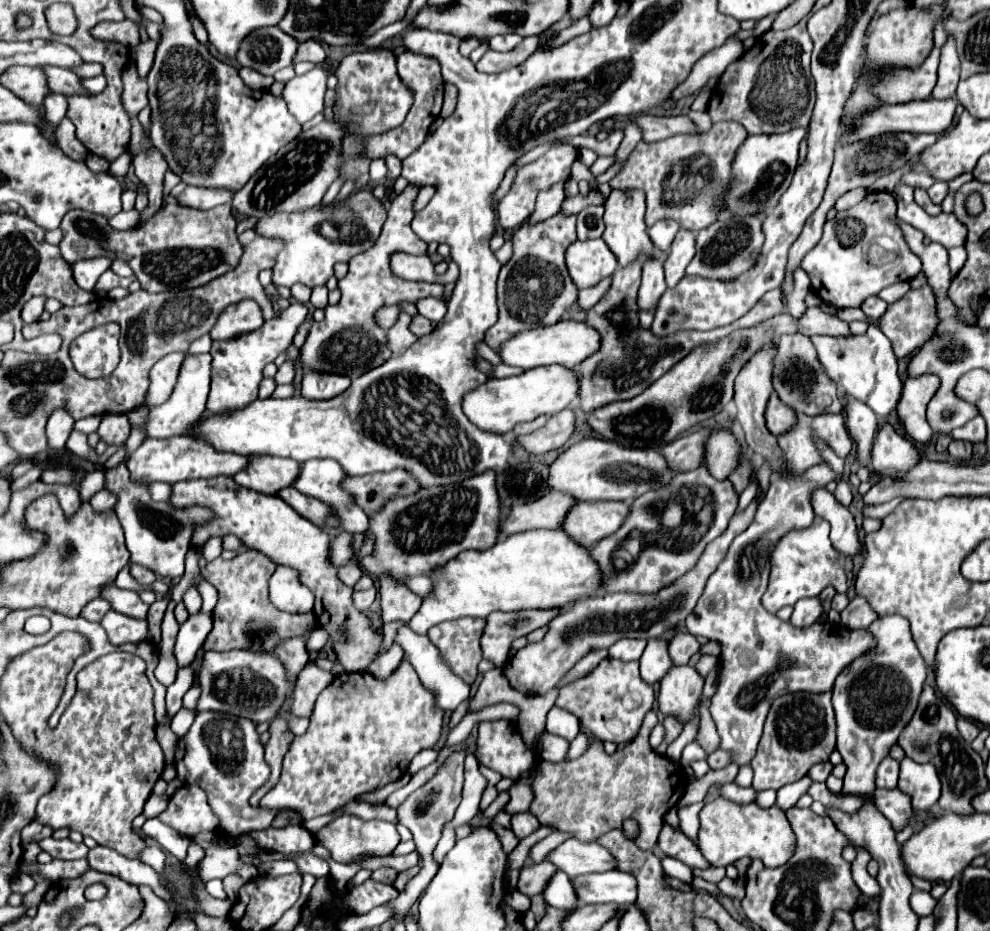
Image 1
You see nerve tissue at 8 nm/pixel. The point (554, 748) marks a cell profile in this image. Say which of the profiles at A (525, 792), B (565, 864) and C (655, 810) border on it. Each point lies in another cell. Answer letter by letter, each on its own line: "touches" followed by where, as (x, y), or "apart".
A: apart
B: apart
C: touches (551, 761)

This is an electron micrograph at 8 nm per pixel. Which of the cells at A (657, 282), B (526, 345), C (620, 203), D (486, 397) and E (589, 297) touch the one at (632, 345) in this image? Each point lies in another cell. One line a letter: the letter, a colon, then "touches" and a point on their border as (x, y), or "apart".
A: touches (638, 290)
B: touches (600, 341)
C: touches (631, 263)
D: touches (579, 381)
E: touches (602, 295)

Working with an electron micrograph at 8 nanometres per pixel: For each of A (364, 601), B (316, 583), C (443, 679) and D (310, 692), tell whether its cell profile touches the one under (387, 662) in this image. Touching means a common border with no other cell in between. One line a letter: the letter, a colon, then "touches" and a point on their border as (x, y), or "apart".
A: apart
B: touches (371, 662)
C: touches (401, 647)
D: apart

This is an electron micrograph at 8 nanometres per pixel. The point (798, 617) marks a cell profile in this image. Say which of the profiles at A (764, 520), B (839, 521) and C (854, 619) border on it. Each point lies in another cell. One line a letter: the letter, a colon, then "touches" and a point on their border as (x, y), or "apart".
A: touches (802, 627)
B: apart
C: apart

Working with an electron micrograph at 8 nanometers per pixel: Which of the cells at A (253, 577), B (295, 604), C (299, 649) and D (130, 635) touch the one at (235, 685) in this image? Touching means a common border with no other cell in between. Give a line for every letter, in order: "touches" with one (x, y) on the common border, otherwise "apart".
A: touches (240, 648)
B: apart
C: touches (286, 670)
D: apart

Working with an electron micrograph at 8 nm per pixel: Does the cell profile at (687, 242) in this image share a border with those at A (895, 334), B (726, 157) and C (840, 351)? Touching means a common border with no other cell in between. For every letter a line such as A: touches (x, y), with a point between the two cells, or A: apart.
A: apart
B: touches (688, 230)
C: apart

